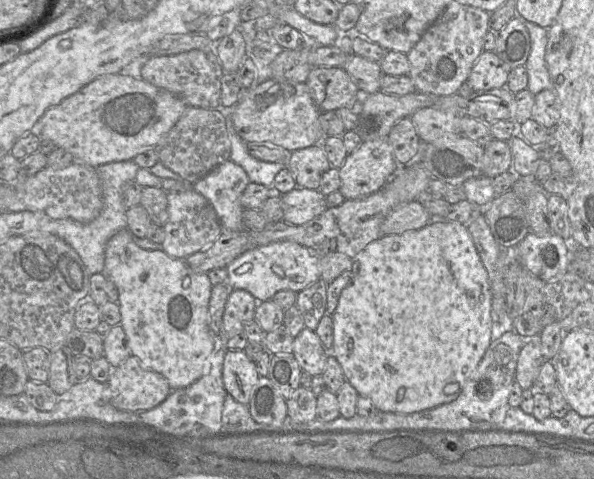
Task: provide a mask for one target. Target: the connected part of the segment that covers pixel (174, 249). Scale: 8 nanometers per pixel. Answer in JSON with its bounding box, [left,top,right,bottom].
[162,188,223,259]

